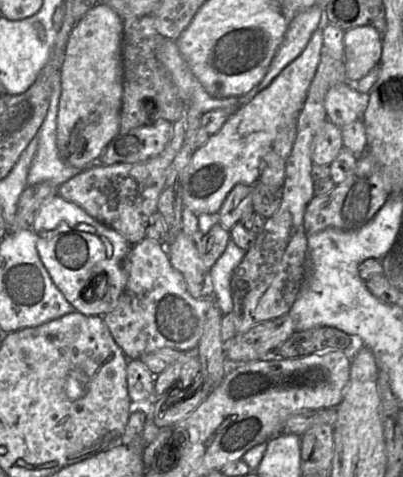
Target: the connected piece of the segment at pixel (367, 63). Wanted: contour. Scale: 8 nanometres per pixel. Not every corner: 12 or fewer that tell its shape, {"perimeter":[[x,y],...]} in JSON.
{"perimeter":[[373,25],[345,31],[347,80],[378,66],[382,35]]}

